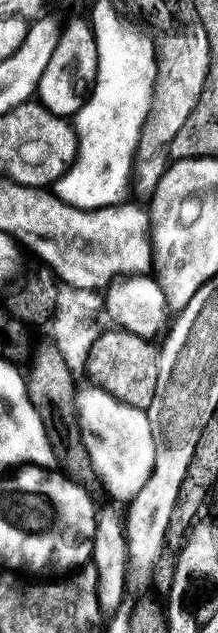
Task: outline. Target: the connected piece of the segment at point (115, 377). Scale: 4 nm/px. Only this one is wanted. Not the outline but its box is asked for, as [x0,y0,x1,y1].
[86,329,159,411]

